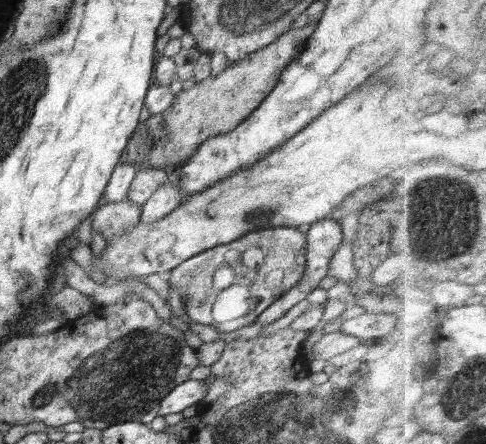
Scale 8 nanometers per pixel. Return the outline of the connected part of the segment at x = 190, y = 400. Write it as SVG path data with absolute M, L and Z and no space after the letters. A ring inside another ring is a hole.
M187 379L167 393L158 405L157 414L165 417L175 412L181 413L188 406L199 405L204 402L208 389L209 384L203 380Z

